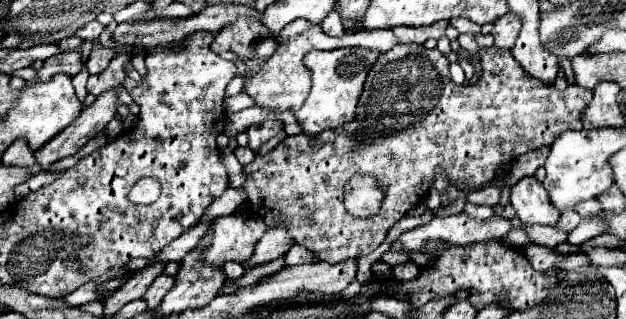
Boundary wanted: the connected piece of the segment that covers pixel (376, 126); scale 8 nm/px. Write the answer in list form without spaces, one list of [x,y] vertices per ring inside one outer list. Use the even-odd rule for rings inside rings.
[[[396,44],[392,50],[380,54],[378,62],[374,64],[372,72],[368,74],[366,78],[366,84],[364,84],[364,90],[362,90],[362,96],[360,96],[360,102],[358,102],[358,112],[356,112],[356,118],[358,120],[352,120],[348,124],[342,124],[342,128],[334,128],[334,130],[326,130],[326,132],[320,132],[318,136],[304,136],[304,134],[298,134],[298,136],[288,136],[286,140],[282,140],[272,152],[268,152],[266,156],[260,156],[256,154],[254,162],[244,166],[244,174],[246,174],[246,182],[242,184],[242,190],[246,192],[246,202],[250,206],[252,212],[256,212],[266,224],[274,226],[278,222],[288,222],[288,230],[290,234],[296,238],[296,242],[304,248],[308,248],[310,252],[314,252],[318,256],[318,260],[322,262],[328,262],[328,264],[334,264],[334,262],[342,262],[342,260],[350,260],[350,258],[360,258],[360,256],[366,256],[370,252],[374,252],[386,238],[386,232],[392,224],[396,224],[402,216],[406,216],[406,212],[420,204],[426,194],[428,194],[428,188],[434,184],[434,172],[438,168],[442,168],[446,172],[446,178],[448,182],[452,182],[454,186],[458,186],[460,190],[462,188],[474,188],[474,186],[482,186],[484,182],[490,182],[494,176],[496,176],[496,168],[500,164],[508,164],[512,162],[516,156],[520,154],[526,154],[528,150],[536,150],[540,146],[548,146],[554,142],[554,138],[566,130],[582,130],[582,112],[584,108],[590,104],[590,90],[586,88],[578,88],[578,86],[568,86],[566,90],[558,90],[554,86],[544,86],[540,80],[534,80],[530,76],[524,74],[524,70],[520,68],[520,64],[514,60],[514,56],[510,52],[498,52],[498,46],[490,46],[486,48],[486,52],[478,52],[480,60],[482,60],[482,66],[484,66],[484,72],[480,76],[480,80],[476,84],[454,84],[450,80],[450,72],[448,72],[448,58],[438,50],[428,50],[424,46],[418,46],[418,44],[406,44],[406,46],[400,46]],[[354,174],[368,174],[368,176],[374,176],[386,190],[386,200],[382,204],[382,210],[376,218],[370,218],[370,220],[360,220],[360,218],[354,218],[350,216],[346,210],[344,210],[344,184],[354,176]]]

